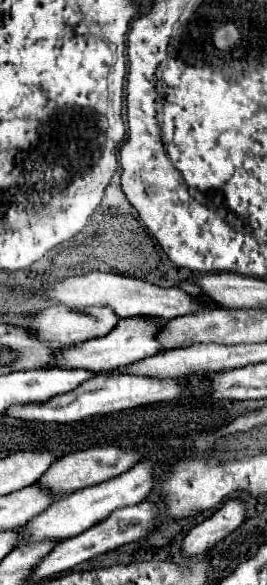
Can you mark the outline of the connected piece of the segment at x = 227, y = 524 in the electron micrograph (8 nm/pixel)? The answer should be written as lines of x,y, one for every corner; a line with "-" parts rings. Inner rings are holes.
242,499
224,501
206,521
198,523
184,539
182,549
188,557
208,553
228,533
238,529
246,517
246,503

